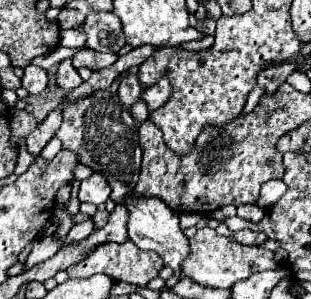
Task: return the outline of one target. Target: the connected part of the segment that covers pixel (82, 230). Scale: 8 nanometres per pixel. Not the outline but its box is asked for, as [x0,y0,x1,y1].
[65,221,93,245]

